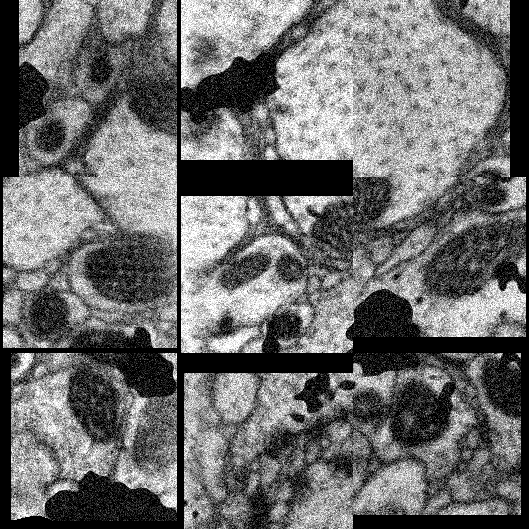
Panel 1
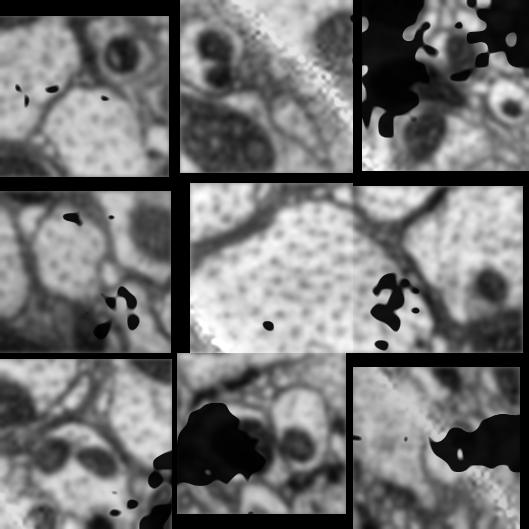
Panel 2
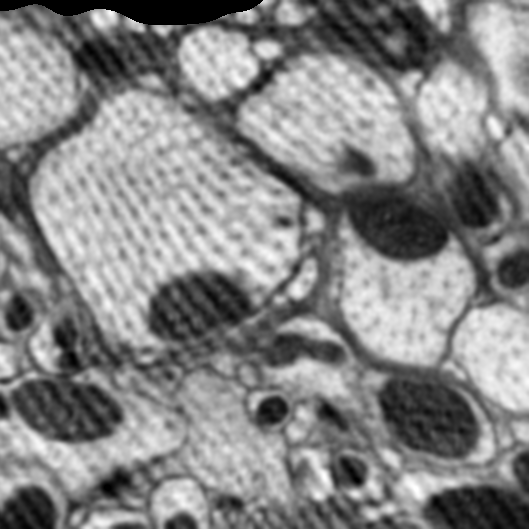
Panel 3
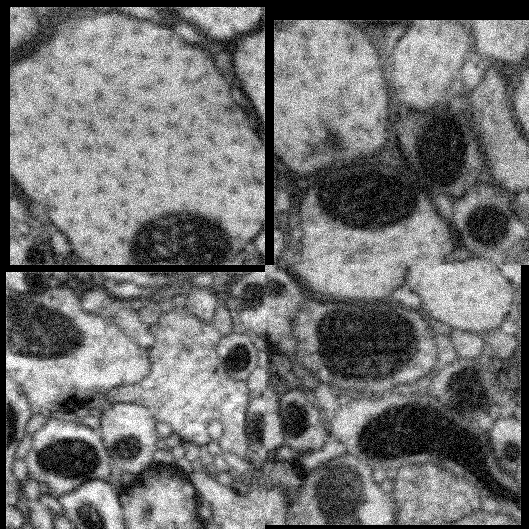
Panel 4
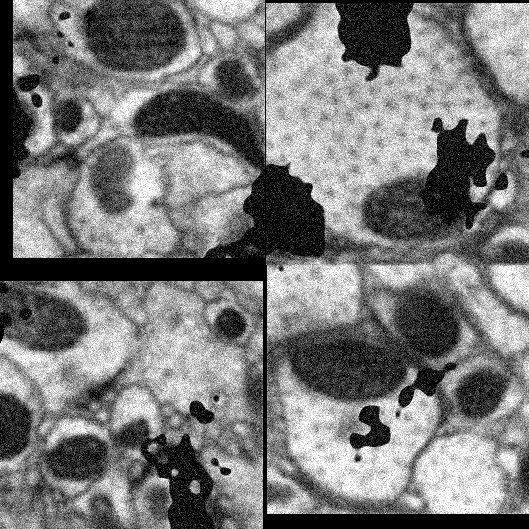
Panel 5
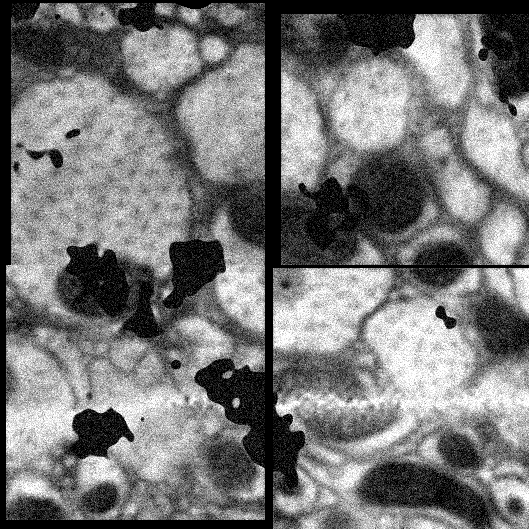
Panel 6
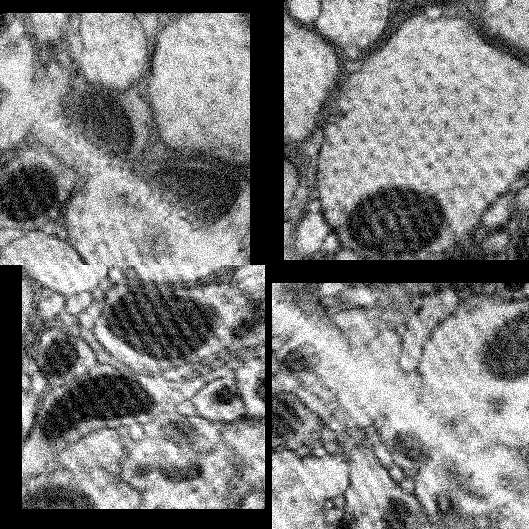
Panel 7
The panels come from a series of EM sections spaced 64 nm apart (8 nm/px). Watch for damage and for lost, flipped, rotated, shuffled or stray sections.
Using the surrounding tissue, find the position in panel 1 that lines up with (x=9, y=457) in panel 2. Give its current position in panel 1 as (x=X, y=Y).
(x=324, y=271)

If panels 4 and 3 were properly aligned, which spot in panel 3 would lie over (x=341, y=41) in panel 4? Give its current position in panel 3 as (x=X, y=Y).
(x=358, y=79)

